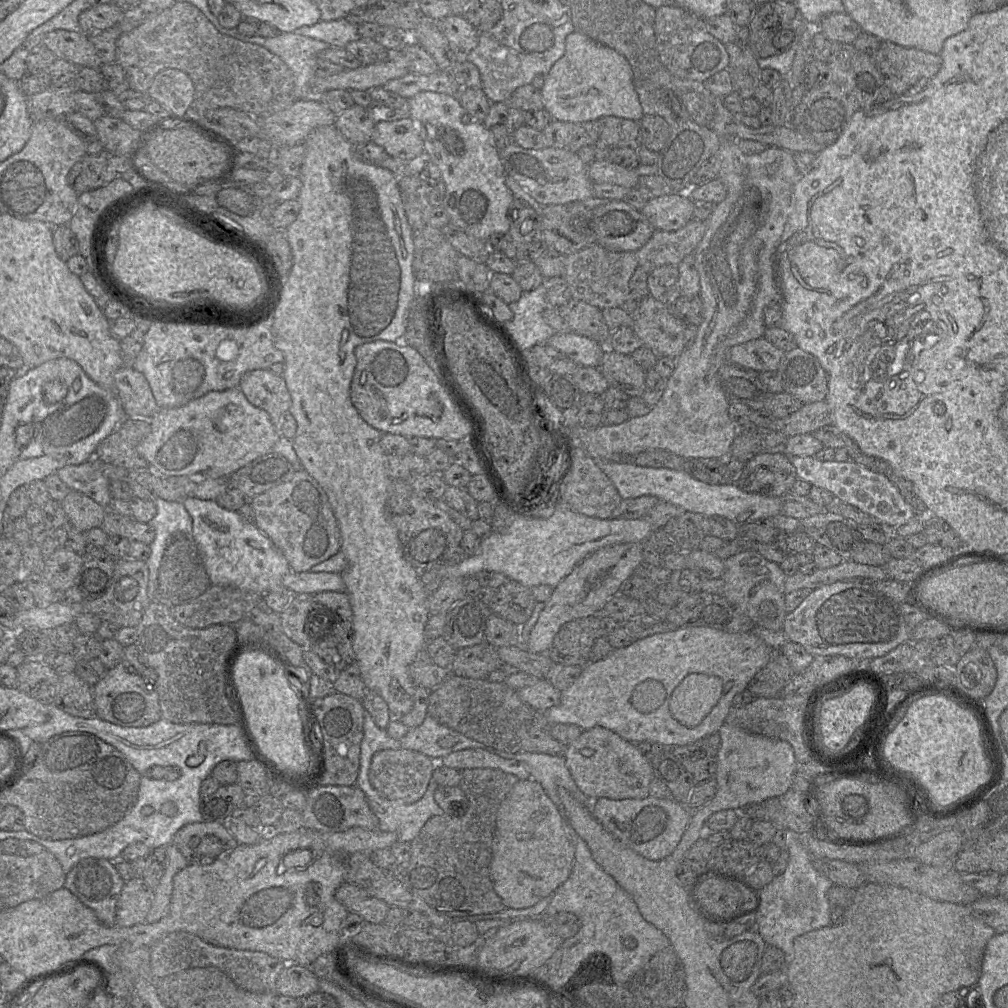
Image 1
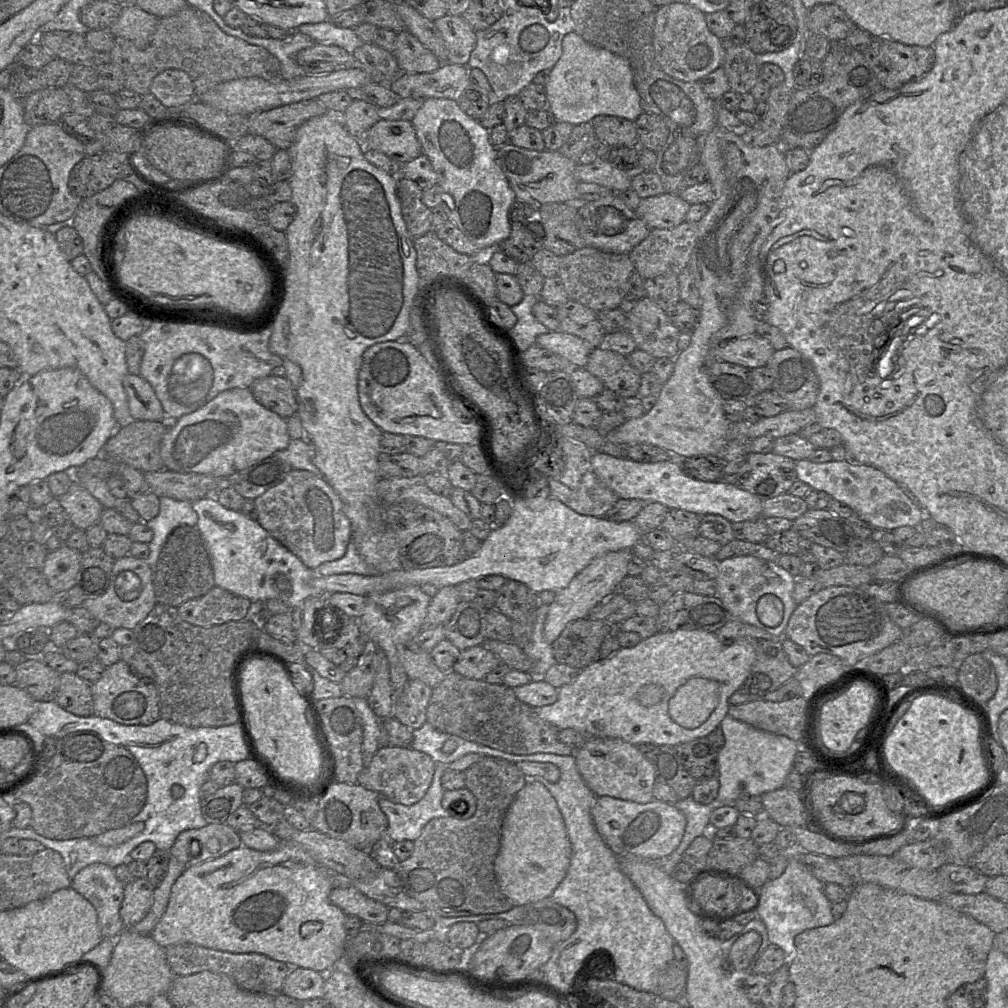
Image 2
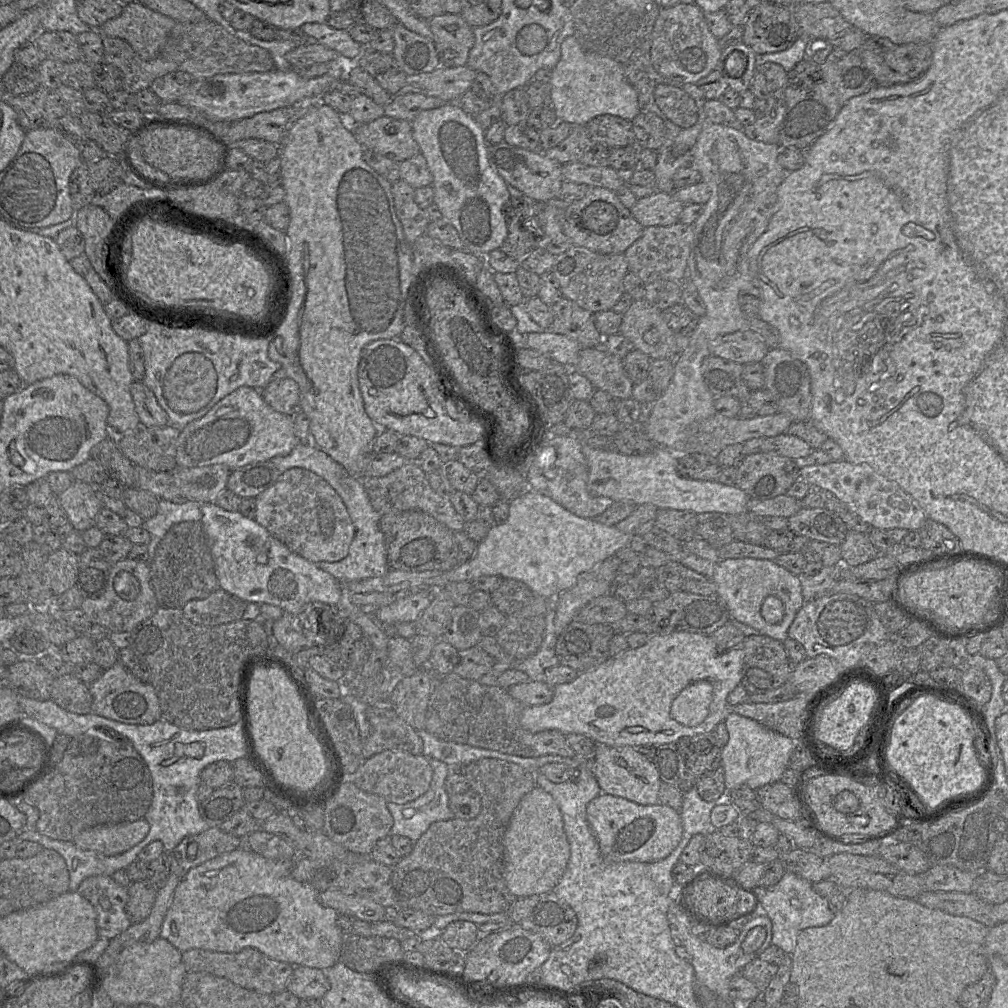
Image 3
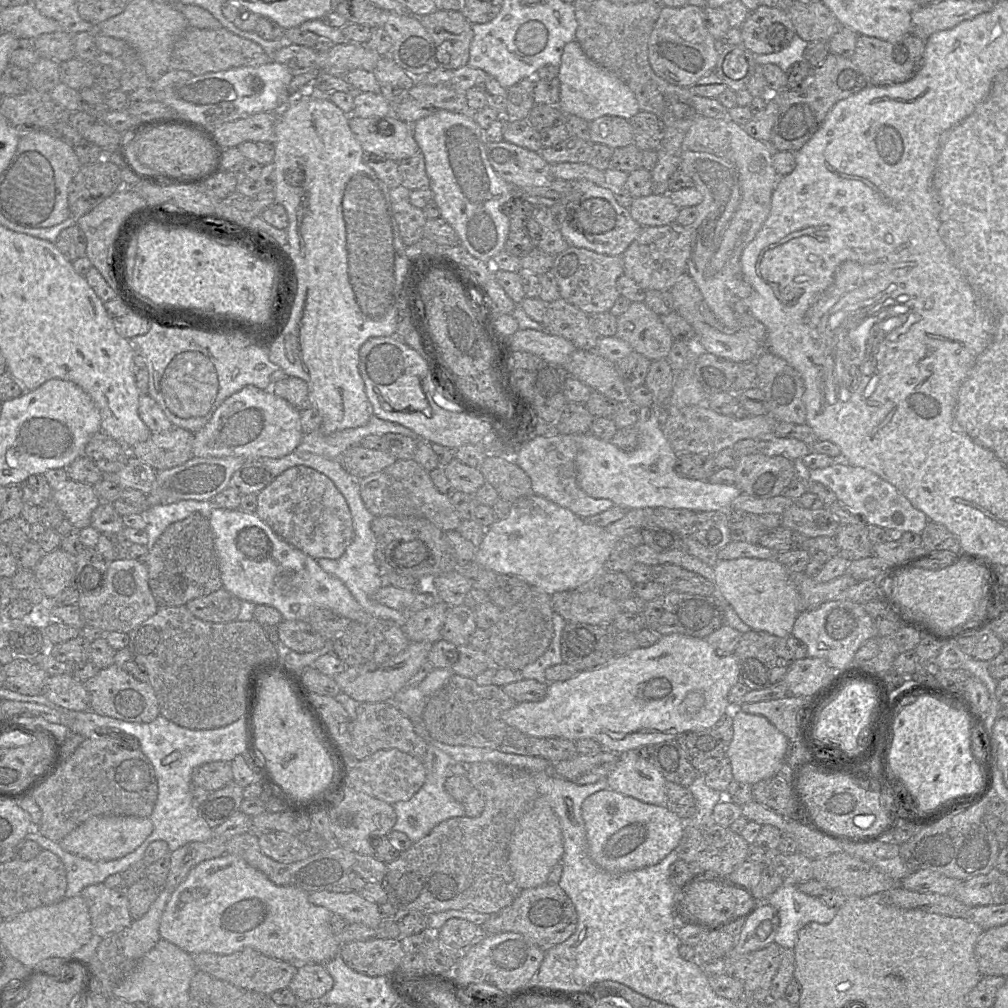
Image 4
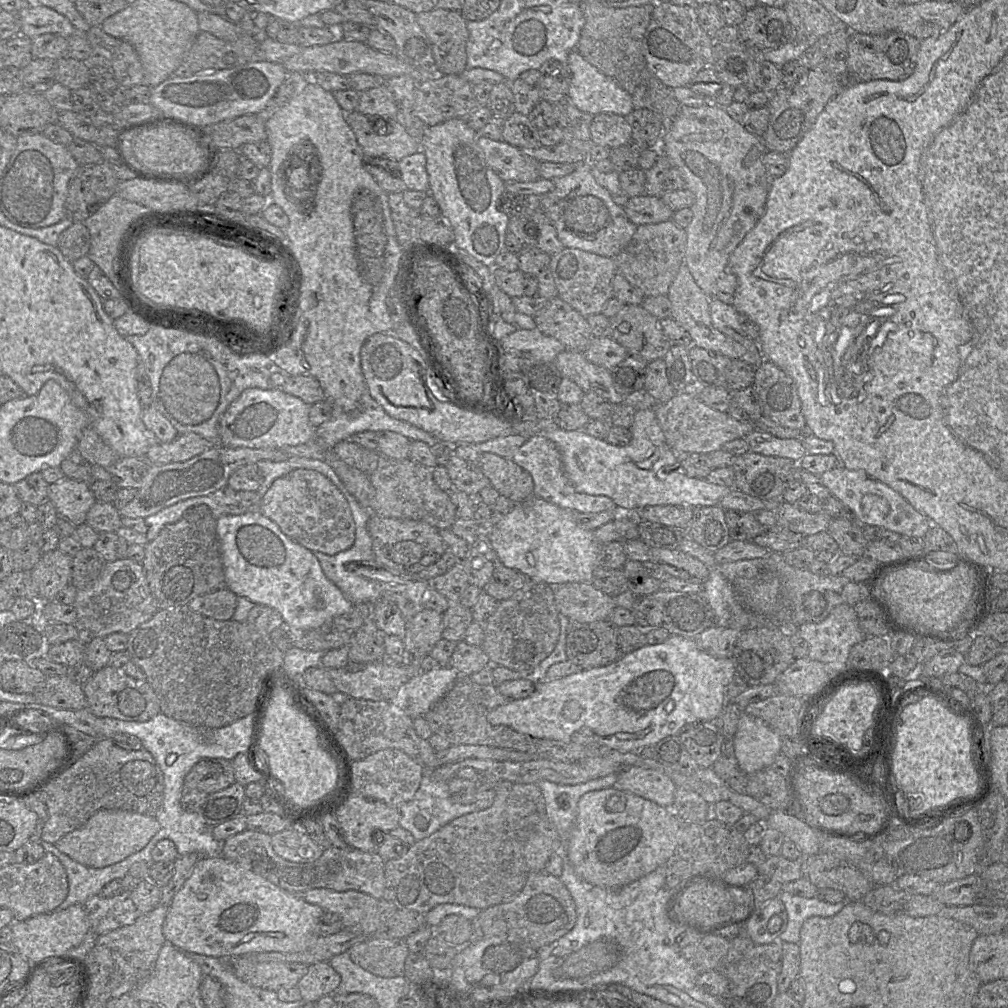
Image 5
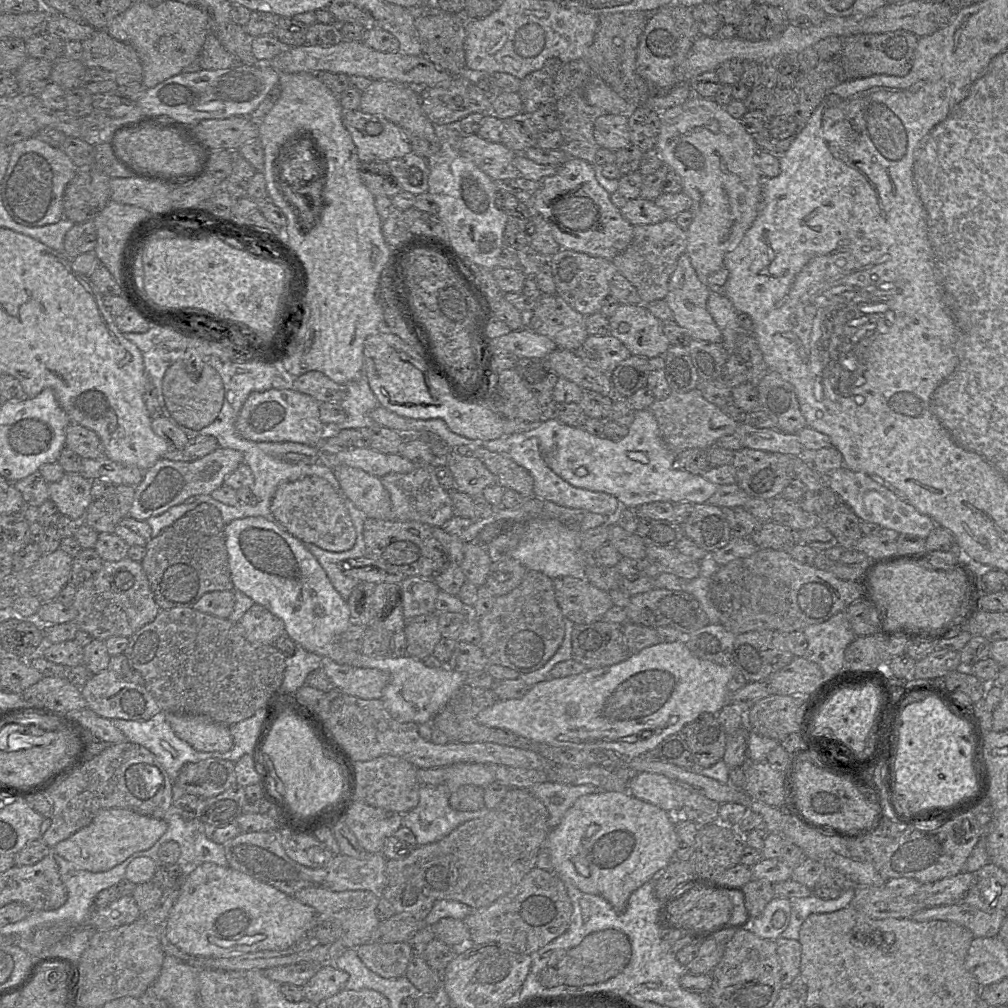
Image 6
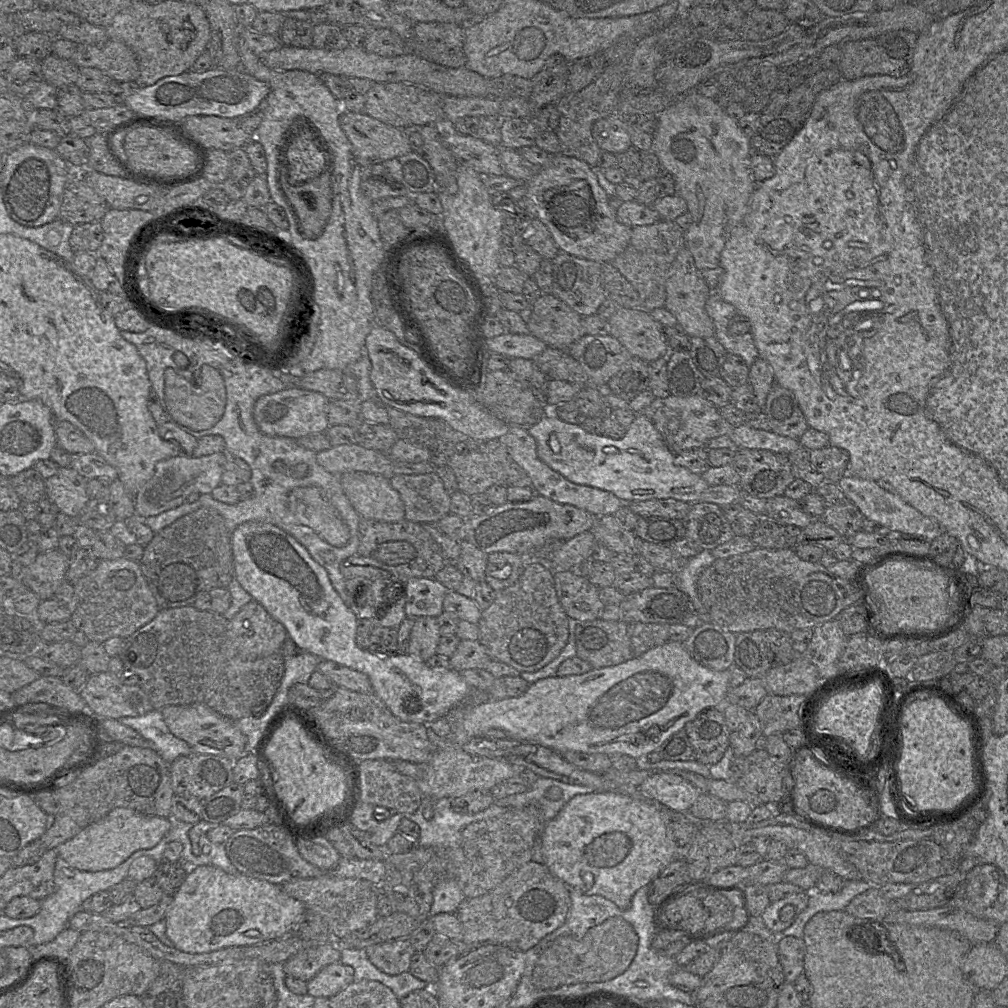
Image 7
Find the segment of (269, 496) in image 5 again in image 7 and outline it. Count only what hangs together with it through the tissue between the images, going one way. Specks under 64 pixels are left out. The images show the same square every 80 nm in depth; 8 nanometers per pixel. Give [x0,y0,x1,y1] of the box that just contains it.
[287,486,349,547]

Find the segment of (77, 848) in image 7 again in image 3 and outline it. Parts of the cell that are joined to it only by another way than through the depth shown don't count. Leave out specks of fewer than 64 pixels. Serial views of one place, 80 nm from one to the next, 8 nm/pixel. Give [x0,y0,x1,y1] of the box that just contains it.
[74,819,150,856]

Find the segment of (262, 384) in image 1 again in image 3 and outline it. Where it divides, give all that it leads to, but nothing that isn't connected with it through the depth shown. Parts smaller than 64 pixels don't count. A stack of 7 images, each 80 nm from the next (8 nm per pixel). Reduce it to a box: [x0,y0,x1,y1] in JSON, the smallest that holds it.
[261,377,301,416]

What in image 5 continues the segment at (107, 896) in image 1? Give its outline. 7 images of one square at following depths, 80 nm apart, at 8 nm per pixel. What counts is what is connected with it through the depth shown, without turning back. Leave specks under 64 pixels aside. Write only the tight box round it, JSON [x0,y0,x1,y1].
[84,892,143,935]

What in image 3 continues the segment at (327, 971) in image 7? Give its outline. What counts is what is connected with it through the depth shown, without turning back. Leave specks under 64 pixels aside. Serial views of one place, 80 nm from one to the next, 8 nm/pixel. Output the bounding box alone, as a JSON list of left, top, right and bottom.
[286,966,330,999]

